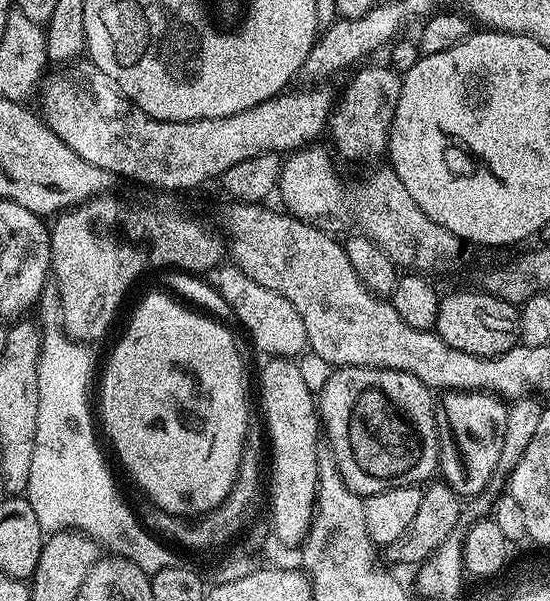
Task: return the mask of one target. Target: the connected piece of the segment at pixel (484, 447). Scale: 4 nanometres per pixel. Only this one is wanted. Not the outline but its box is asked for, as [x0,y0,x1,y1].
[436,390,508,496]

